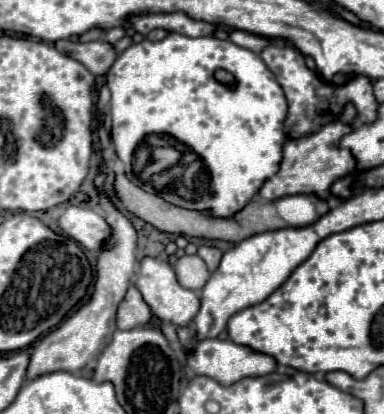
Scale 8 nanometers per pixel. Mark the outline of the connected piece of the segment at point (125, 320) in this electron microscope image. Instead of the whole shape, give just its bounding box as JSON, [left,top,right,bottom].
[116,287,152,329]

